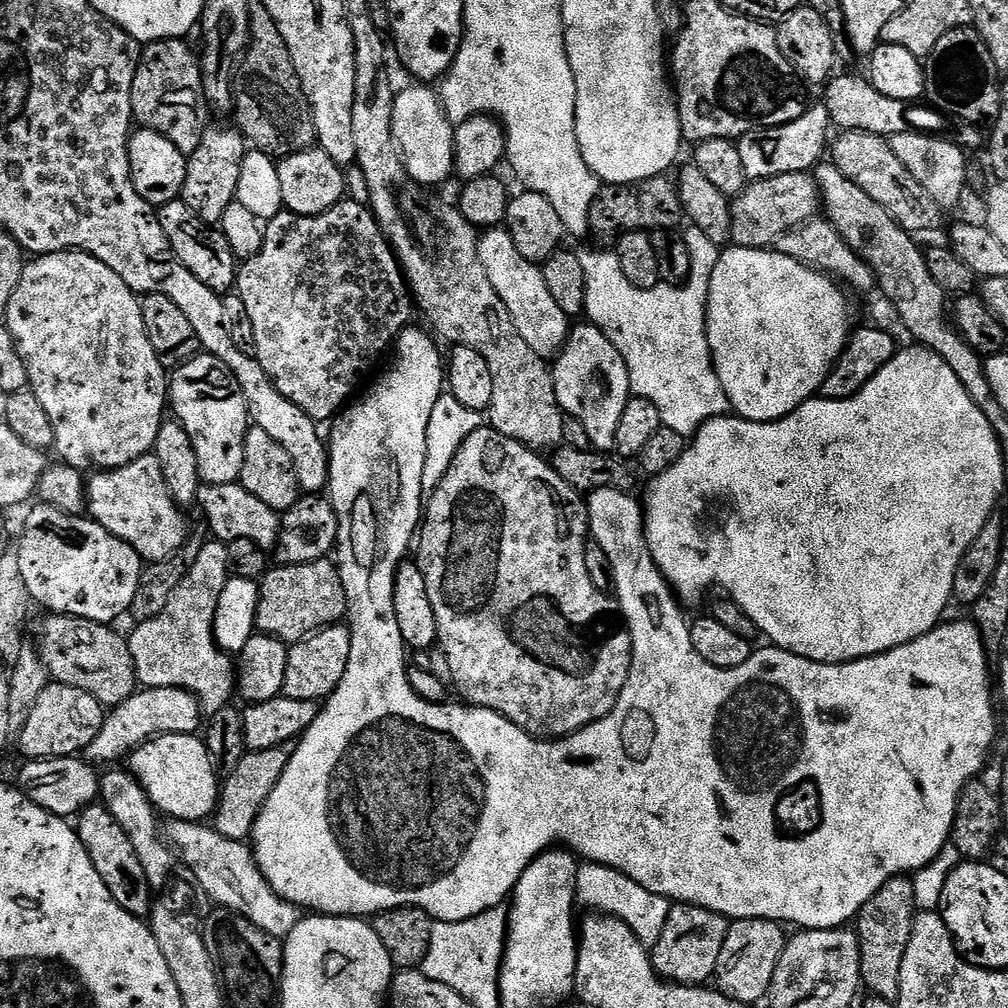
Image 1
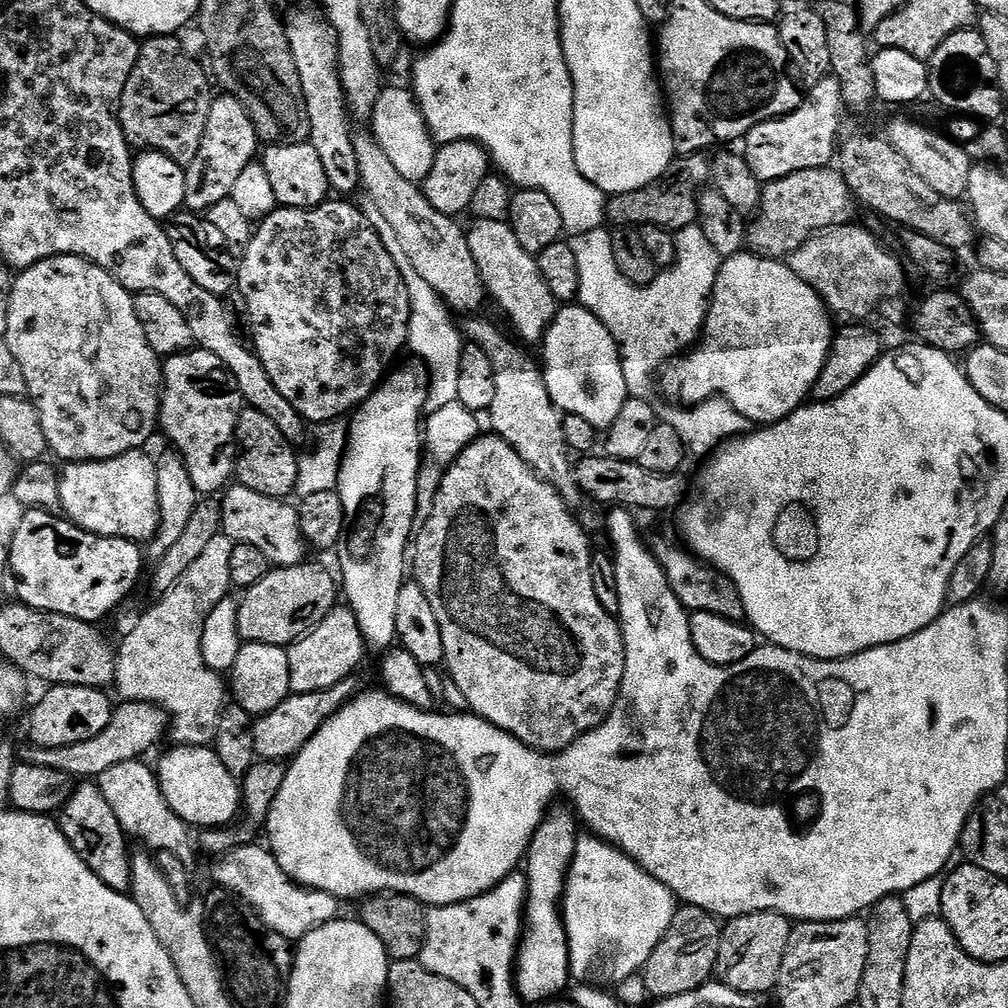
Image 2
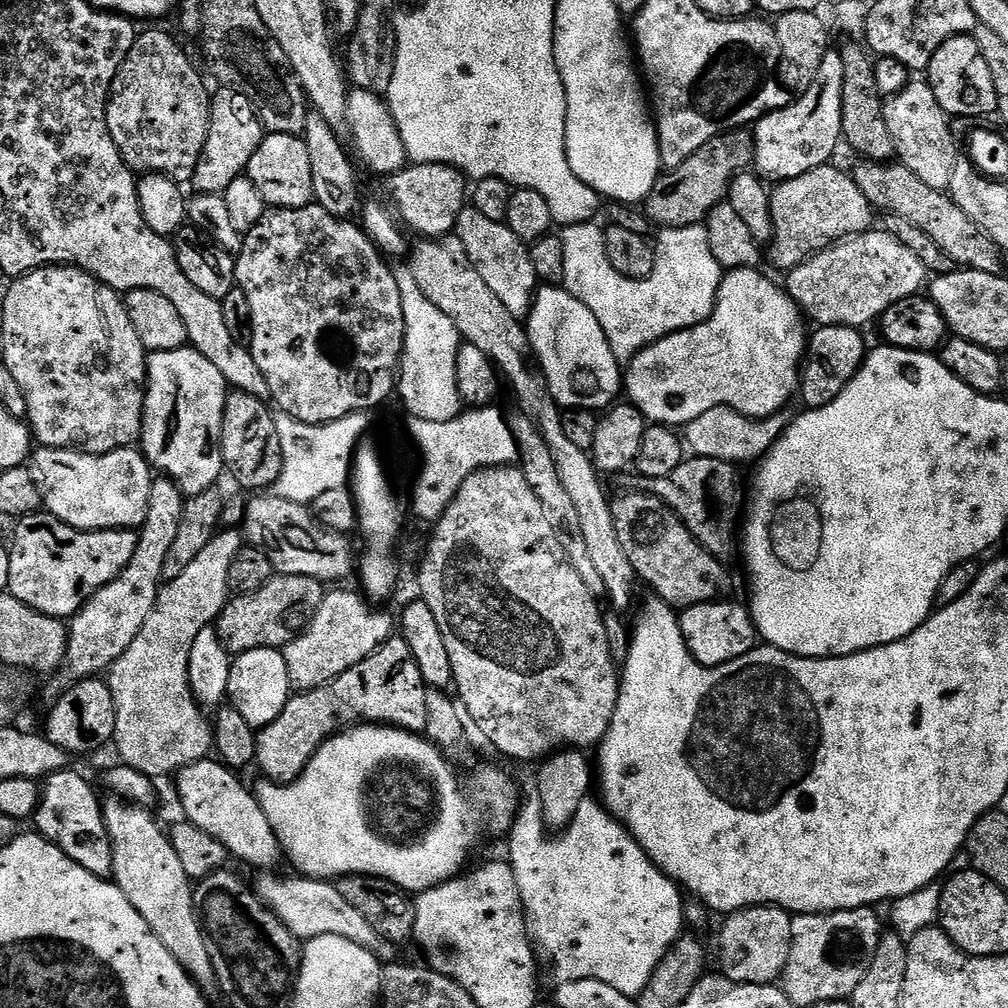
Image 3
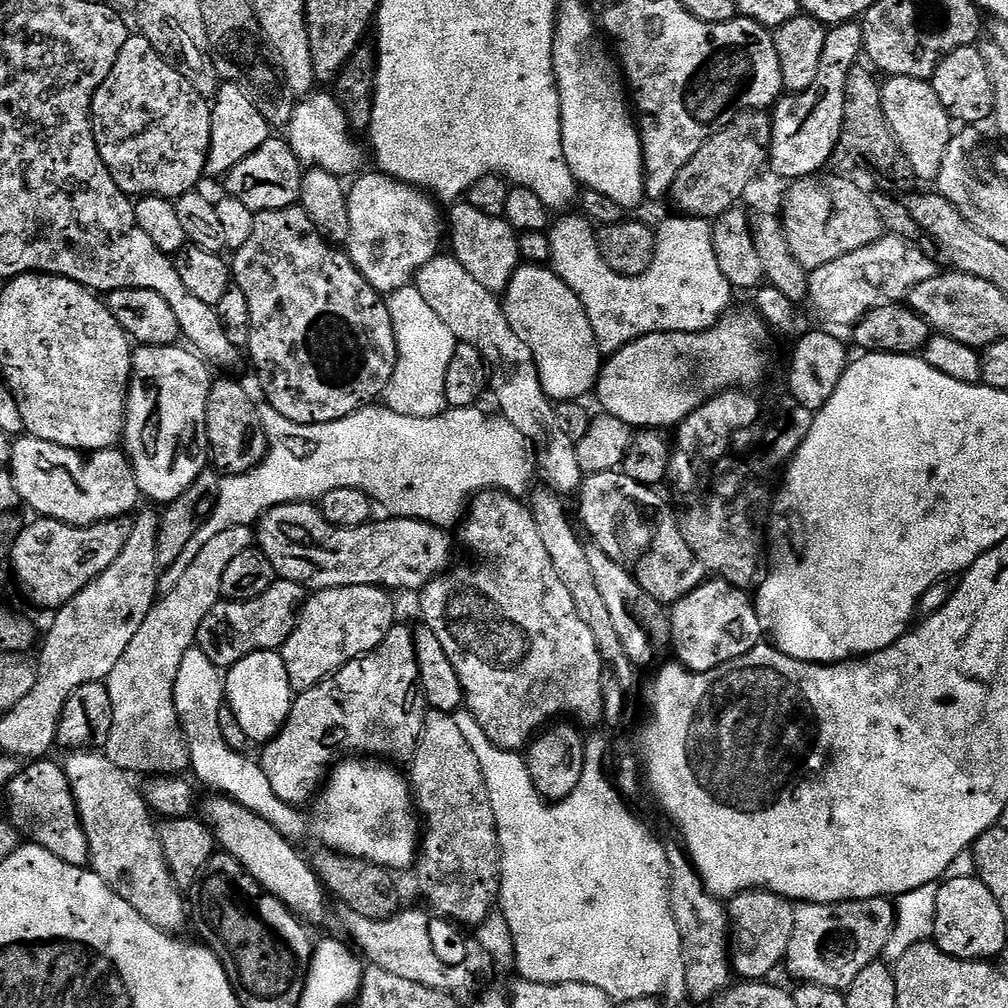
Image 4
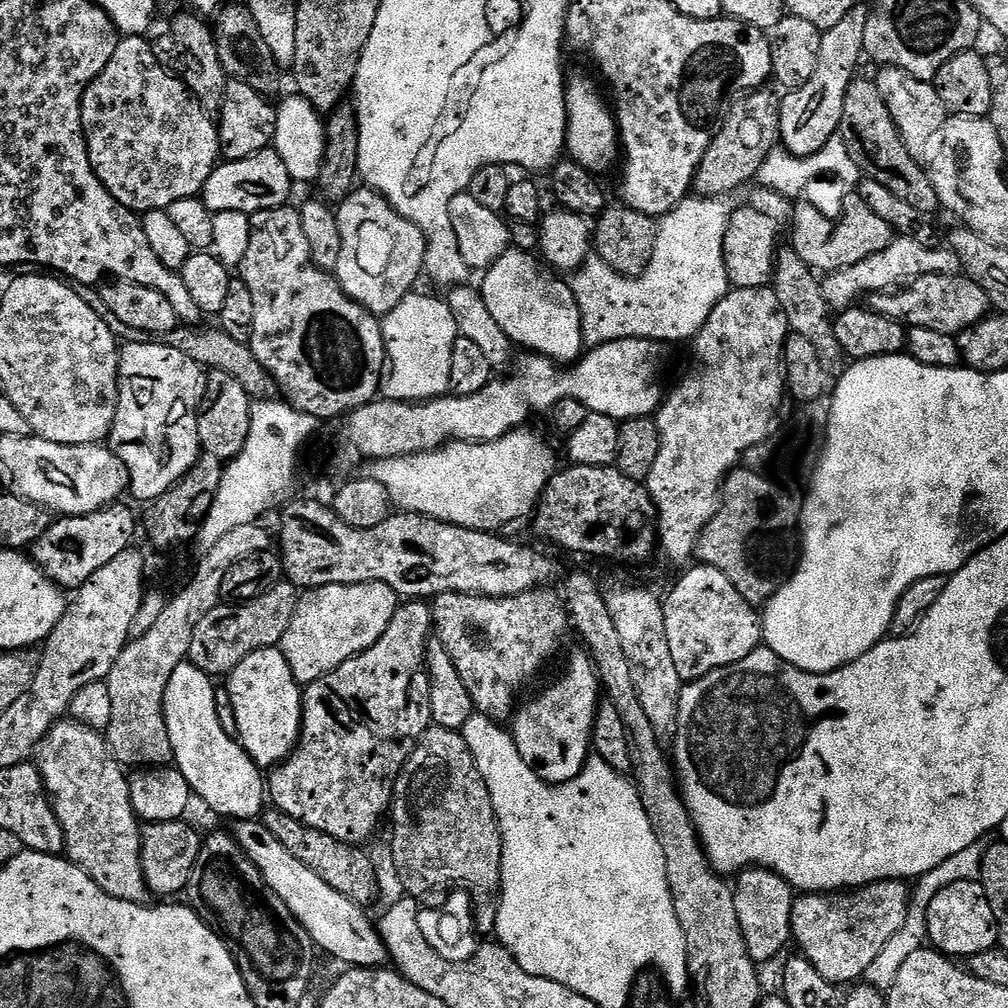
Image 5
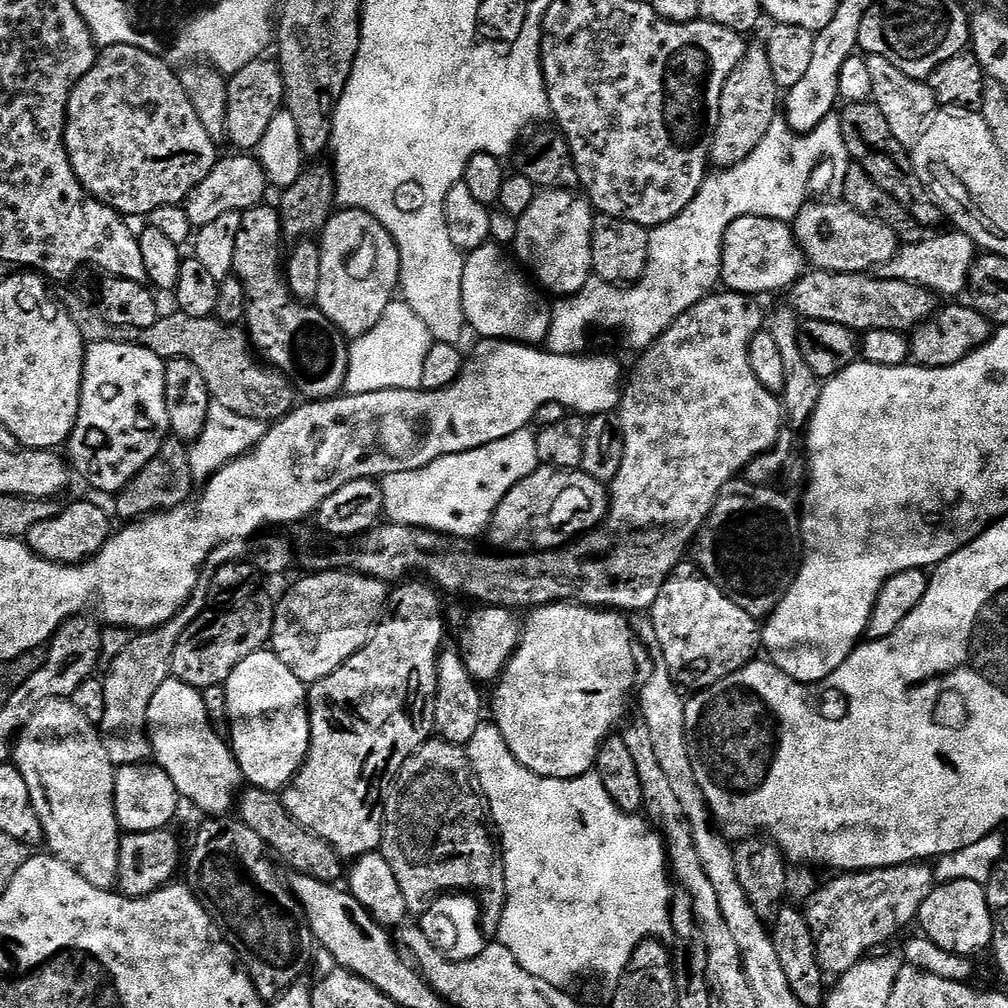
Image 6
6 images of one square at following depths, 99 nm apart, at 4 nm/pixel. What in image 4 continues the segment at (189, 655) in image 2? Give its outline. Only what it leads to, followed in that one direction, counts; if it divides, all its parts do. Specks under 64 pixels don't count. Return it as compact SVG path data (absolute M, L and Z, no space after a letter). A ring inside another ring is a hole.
M238 526L230 527L202 546L201 553L182 574L174 590L157 599L142 624L142 630L134 634L130 646L126 646L126 654L122 654L118 666L110 670L106 683L114 722L102 752L123 772L145 772L145 777L151 778L189 771L192 759L174 706L174 682L178 682L178 669L182 667L186 650L195 645L203 618L221 601L223 571L234 556L244 553L254 543L255 531L250 526Z

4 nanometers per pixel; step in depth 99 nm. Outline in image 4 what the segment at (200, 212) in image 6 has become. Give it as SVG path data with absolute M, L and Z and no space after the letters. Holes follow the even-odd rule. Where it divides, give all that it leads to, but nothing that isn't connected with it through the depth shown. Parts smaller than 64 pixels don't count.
M269 138L254 150L254 154L250 154L250 158L242 158L242 162L223 177L222 184L231 199L242 202L251 212L282 210L299 201L305 171L305 165L300 163L287 139Z

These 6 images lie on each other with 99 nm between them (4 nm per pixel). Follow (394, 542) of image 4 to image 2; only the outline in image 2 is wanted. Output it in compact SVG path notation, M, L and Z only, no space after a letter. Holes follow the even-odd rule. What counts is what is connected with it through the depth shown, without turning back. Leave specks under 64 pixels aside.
M239 482L223 489L220 500L220 527L223 534L234 544L249 544L266 554L269 565L289 568L295 564L305 563L306 545L300 529L300 513L288 505L287 499L270 498L250 490Z

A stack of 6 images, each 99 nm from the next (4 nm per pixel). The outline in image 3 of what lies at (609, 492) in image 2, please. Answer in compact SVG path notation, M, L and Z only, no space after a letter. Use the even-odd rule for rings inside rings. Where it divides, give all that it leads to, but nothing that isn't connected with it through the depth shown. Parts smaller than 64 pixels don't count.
M689 455L666 478L644 480L643 491L660 500L675 512L703 548L713 552L719 560L727 561L732 547L738 544L740 507L746 504L746 484L740 481L741 469L733 461Z

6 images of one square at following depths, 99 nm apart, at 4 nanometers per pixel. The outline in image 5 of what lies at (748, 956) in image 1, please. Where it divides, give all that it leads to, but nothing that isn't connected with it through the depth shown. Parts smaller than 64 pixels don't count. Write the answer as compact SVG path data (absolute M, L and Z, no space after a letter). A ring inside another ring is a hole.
M746 868L734 880L734 906L738 906L738 922L742 926L742 938L746 938L746 950L757 962L772 960L792 940L792 902L794 890L776 872L768 868Z

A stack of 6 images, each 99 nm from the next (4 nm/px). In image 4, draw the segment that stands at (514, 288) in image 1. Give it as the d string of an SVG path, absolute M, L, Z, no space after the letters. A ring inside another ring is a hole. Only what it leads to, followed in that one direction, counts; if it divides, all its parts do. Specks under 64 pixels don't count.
M456 202L451 205L452 213L447 213L446 216L446 228L450 233L450 240L452 236L452 248L451 251L454 253L455 258L458 262L462 262L462 266L466 266L466 270L470 270L470 274L474 274L475 280L477 282L482 282L482 286L486 286L486 290L490 290L491 292L502 294L504 291L508 289L508 283L510 282L510 278L512 275L516 273L516 269L520 267L522 263L521 254L519 250L519 242L520 236L518 235L516 229L511 228L508 224L507 220L499 217L499 216L491 216L490 214L482 214L482 210L474 210L474 206L470 206L466 202Z

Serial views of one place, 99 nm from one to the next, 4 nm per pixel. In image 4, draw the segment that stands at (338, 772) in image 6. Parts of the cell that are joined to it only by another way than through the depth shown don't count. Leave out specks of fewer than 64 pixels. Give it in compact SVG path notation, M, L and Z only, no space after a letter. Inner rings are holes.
M403 622L393 624L386 638L375 650L358 660L351 660L333 676L329 676L318 686L299 693L293 699L283 730L263 745L261 752L264 753L258 756L260 768L270 781L270 790L274 790L274 794L282 798L282 802L293 806L311 805L317 799L330 769L341 758L367 754L372 758L387 758L392 762L408 762L415 756L424 729L426 701L424 692L420 689L420 671L418 658L414 654L412 633L413 629L407 628Z

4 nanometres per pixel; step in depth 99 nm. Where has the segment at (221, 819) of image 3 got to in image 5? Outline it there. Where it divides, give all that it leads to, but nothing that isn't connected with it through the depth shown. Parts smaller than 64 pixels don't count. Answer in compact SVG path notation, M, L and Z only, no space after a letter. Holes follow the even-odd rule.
M256 818L238 820L231 825L230 834L242 846L246 858L262 874L266 886L286 902L286 910L294 914L294 918L310 934L312 943L321 953L341 960L344 966L353 968L379 968L389 963L388 951L382 942L377 925L367 916L361 905L350 902L334 886L326 886L310 866L298 862L270 830Z

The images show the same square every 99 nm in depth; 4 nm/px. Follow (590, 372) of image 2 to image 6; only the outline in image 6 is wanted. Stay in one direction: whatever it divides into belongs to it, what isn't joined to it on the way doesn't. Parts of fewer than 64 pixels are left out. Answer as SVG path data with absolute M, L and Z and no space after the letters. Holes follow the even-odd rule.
M489 242L467 253L462 274L464 319L471 331L473 328L477 332L477 337L539 345L548 339L549 309L544 309L543 302L528 285L529 277L515 263L512 265L506 257L500 256L500 252L501 245Z

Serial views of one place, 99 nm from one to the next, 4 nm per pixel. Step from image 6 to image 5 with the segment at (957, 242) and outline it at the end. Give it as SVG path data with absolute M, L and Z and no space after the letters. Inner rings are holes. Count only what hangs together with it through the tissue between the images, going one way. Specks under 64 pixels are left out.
M896 238L886 250L858 262L854 266L846 266L837 272L827 273L823 277L820 289L829 309L843 310L853 307L856 300L867 297L873 292L886 292L903 285L905 282L917 280L919 276L959 276L962 269L958 254L947 246L929 246L919 244L917 240Z

